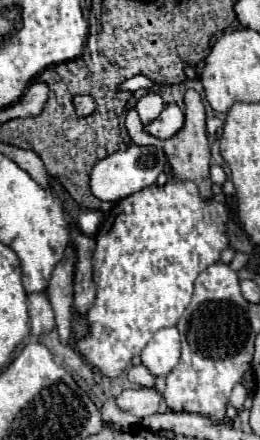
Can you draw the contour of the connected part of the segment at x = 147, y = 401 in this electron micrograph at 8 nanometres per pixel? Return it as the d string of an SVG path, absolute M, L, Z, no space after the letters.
M131 388L117 396L117 406L133 416L145 418L159 410L163 396L155 388Z

